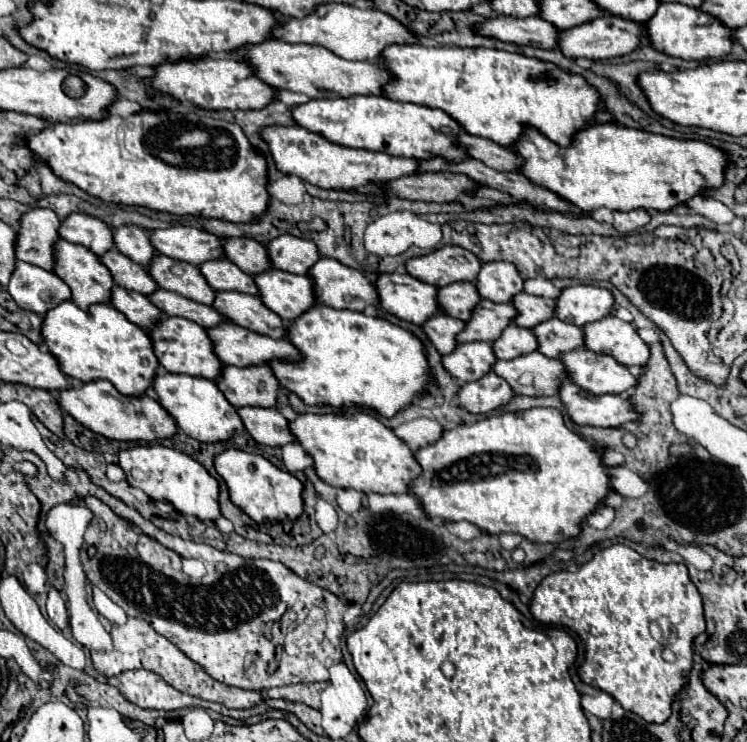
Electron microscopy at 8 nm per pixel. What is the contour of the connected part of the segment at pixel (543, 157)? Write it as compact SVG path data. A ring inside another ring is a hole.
M593 124L577 132L569 148L557 146L555 142L539 134L535 128L525 128L515 150L523 156L525 164L521 172L531 182L569 200L581 212L593 212L595 208L601 206L609 210L623 210L623 212L633 208L669 212L685 204L687 200L703 194L705 190L721 188L725 184L725 168L731 164L731 156L723 148L717 148L713 144L701 140L667 138L661 134L653 134L637 128L625 128L619 124Z

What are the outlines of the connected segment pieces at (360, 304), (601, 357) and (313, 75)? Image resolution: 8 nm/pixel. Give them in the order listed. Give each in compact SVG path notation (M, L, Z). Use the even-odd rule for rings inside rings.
M321 258L311 270L309 276L315 280L315 292L317 300L325 306L331 308L347 308L347 310L357 310L363 312L369 306L379 306L379 292L375 286L375 280L367 278L361 270L343 266L341 262L335 262L333 258Z
M579 348L561 354L559 360L565 364L569 380L573 380L591 394L627 392L639 382L637 376L633 376L625 364L617 362L609 354L597 354L587 348Z
M265 40L257 46L243 46L233 52L239 58L245 58L255 64L255 74L263 78L273 88L303 92L311 98L349 98L349 96L383 96L383 86L393 82L391 72L373 62L351 62L339 58L331 50L313 44L289 44L279 40Z

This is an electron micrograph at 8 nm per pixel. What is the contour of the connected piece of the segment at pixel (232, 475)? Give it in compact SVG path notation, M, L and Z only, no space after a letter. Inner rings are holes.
M229 448L215 458L215 470L225 478L231 500L245 514L249 514L255 522L263 522L263 520L285 522L285 518L297 520L303 514L303 508L305 508L303 482L295 478L291 472L277 468L267 458L259 454L237 450L237 448Z

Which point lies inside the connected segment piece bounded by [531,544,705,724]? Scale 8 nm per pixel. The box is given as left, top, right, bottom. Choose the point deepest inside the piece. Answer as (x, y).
(611, 601)

